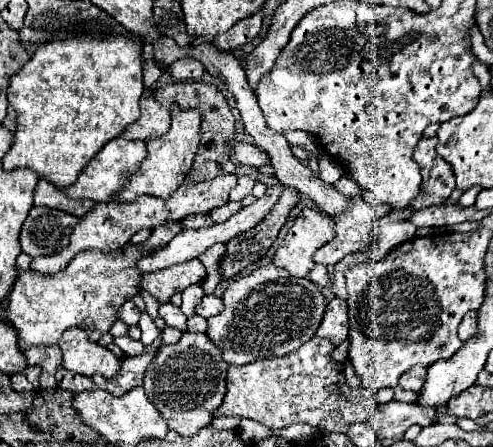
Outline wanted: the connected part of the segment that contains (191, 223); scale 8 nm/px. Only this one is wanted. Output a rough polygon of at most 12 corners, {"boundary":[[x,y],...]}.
{"boundary":[[189,215],[181,221],[183,229],[211,227],[209,215]]}

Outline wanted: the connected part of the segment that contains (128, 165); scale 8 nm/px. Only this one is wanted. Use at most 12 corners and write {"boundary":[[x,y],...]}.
{"boundary":[[109,141],[63,191],[109,201],[141,167],[145,141]]}

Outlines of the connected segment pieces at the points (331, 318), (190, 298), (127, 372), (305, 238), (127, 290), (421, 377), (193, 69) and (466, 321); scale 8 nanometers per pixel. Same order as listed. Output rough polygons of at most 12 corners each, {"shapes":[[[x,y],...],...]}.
{"shapes":[[[327,303],[317,335],[339,347],[349,333],[347,303]],[[189,285],[183,291],[181,311],[185,317],[195,315],[203,299],[201,285]],[[157,343],[141,355],[123,357],[121,371],[105,379],[93,375],[99,389],[115,397],[143,385],[143,373],[155,357]],[[305,207],[273,263],[307,277],[313,253],[333,237],[335,221]],[[139,245],[19,271],[5,317],[21,351],[69,327],[99,341],[139,293]],[[425,365],[401,375],[397,387],[419,393],[425,383]],[[179,59],[167,67],[175,81],[201,79],[205,67],[195,59]],[[469,311],[459,325],[459,339],[477,333],[477,311]]]}

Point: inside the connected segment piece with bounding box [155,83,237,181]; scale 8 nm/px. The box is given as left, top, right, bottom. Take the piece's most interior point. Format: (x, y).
(214, 158)

